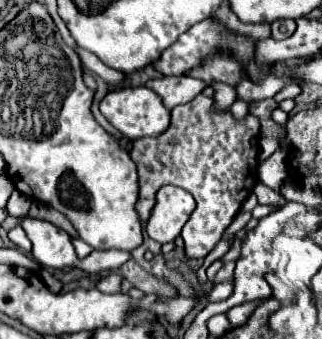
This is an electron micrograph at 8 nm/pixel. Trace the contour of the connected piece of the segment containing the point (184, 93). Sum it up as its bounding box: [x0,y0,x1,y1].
[146,76,206,110]

